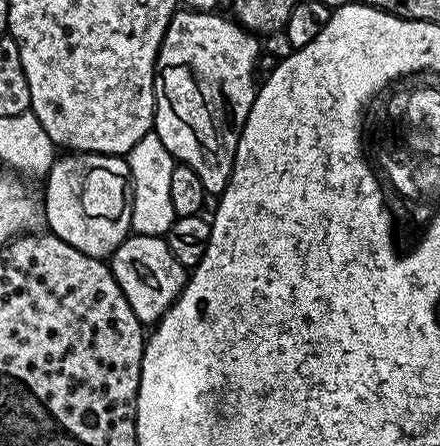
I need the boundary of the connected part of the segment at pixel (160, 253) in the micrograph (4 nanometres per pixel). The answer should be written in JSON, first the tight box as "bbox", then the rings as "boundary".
{"bbox":[111,233,187,324],"boundary":[[[130,233],[113,253],[111,269],[123,296],[127,296],[127,304],[131,304],[131,312],[135,312],[143,324],[160,322],[185,290],[187,281],[187,267],[175,260],[164,237],[156,238],[146,234]]]}

